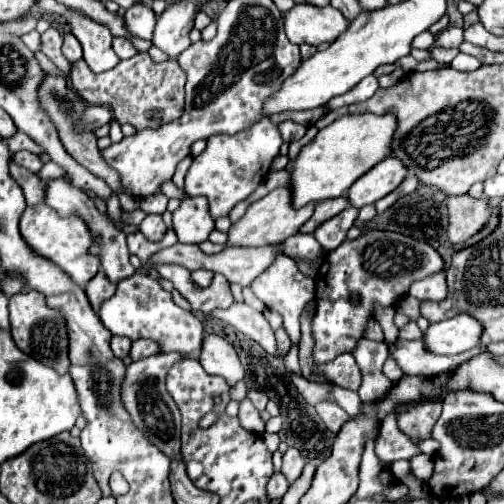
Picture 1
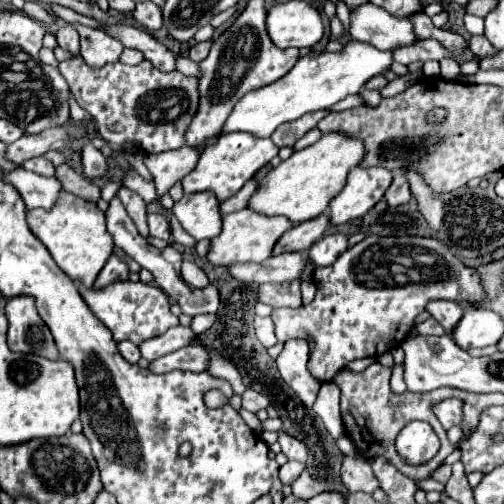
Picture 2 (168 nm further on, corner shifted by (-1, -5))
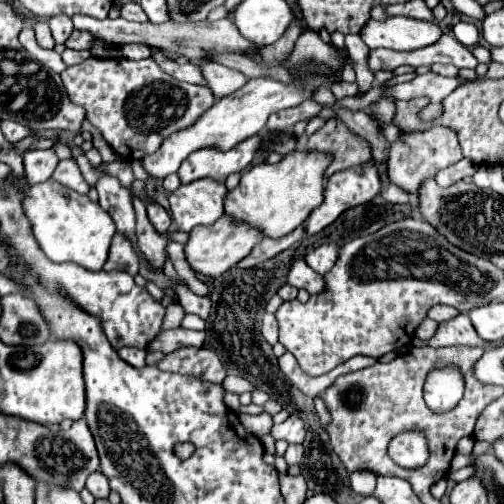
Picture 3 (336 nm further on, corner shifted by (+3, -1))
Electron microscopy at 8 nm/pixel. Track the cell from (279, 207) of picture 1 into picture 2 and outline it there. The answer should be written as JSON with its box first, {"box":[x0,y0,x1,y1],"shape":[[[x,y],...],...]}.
{"box":[206,209,292,267],"shape":[[[248,209],[224,215],[222,219],[224,219],[224,229],[218,237],[210,239],[210,249],[206,255],[206,259],[216,267],[230,267],[234,263],[266,261],[272,253],[272,247],[276,245],[276,239],[280,239],[280,235],[292,227],[292,223],[288,223],[284,217],[256,215],[254,211],[248,211]]]}

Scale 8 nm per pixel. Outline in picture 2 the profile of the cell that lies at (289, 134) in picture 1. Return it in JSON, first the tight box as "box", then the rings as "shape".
{"box":[270,109,330,147],"shape":[[[320,109],[320,111],[312,111],[312,113],[304,115],[304,119],[296,119],[296,121],[292,121],[292,123],[284,123],[284,127],[278,127],[278,129],[270,135],[270,139],[272,139],[274,145],[278,145],[278,147],[294,147],[294,143],[296,143],[300,137],[304,137],[310,129],[314,129],[316,123],[318,123],[322,117],[326,117],[328,113],[330,113],[330,111]]]}

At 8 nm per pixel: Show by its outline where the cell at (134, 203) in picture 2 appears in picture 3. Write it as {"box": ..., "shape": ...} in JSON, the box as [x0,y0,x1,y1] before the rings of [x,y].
{"box":[132,197,168,269],"shape":[[[132,197],[132,205],[136,211],[138,247],[154,267],[162,269],[164,267],[164,247],[168,245],[168,241],[164,239],[164,235],[154,231],[154,227],[150,225],[150,221],[146,217],[146,205],[138,197]]]}

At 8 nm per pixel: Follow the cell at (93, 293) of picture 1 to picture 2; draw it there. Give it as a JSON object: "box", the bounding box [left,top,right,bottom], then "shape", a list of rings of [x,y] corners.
{"box":[94,255,128,287],"shape":[[[110,255],[108,263],[104,265],[104,269],[100,271],[94,287],[106,287],[108,283],[114,283],[114,281],[124,281],[128,279],[128,265],[118,257],[118,255]]]}

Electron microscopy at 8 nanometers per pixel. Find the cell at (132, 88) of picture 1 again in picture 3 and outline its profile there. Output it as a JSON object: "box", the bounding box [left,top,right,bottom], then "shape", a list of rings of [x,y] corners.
{"box":[62,57,214,161],"shape":[[[88,57],[80,65],[66,67],[62,71],[62,81],[70,101],[86,109],[86,119],[124,161],[152,155],[168,133],[192,127],[214,103],[214,95],[206,85],[172,79],[150,57],[140,61],[124,57]]]}

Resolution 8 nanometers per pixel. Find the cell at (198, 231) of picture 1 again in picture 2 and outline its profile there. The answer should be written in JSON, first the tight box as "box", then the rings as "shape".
{"box":[172,191,222,239],"shape":[[[212,191],[190,193],[174,203],[172,213],[186,233],[198,239],[212,239],[222,231],[220,201]]]}

